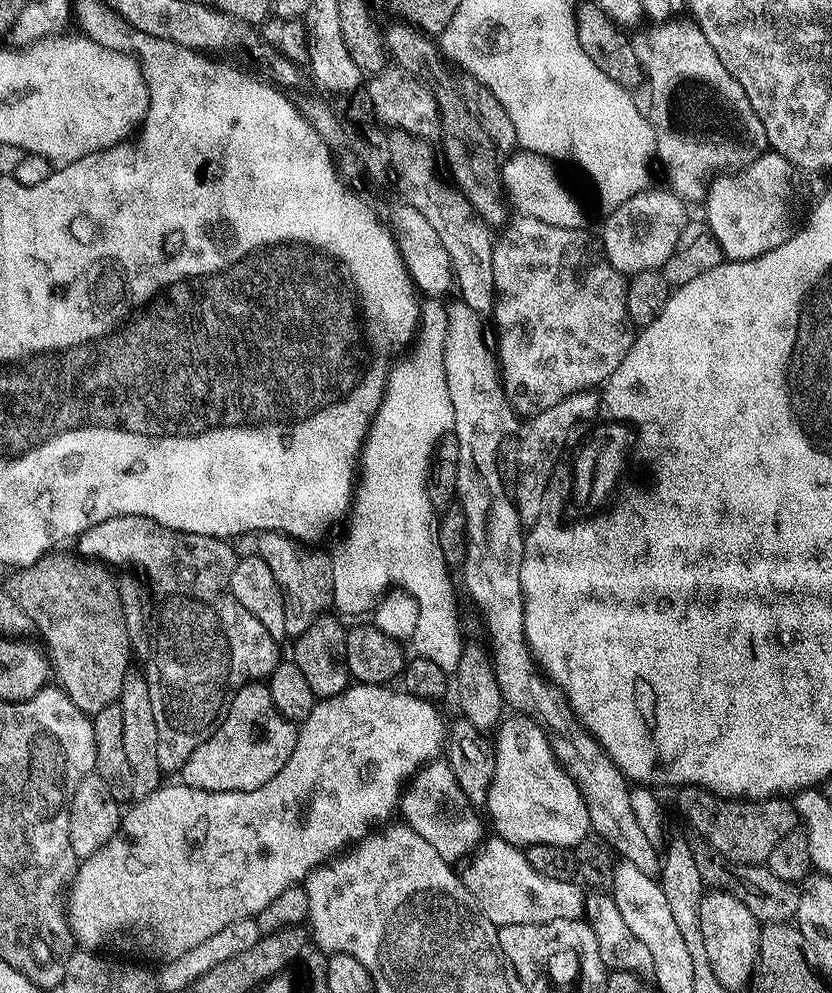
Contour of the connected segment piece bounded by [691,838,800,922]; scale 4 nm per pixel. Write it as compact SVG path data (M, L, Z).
M699 838L695 839L691 845L694 863L698 865L698 874L702 874L704 883L709 889L732 893L760 922L788 922L795 917L800 897L797 885L782 882L782 878L774 878L774 874L767 866L735 865L725 860L722 854L718 854L714 846L710 846Z

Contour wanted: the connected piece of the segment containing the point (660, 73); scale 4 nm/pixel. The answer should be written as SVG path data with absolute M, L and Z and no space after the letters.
M664 22L653 27L656 29L648 38L646 89L652 95L650 119L656 139L655 159L668 175L667 187L681 200L703 201L712 181L754 162L754 158L768 148L768 139L766 130L762 130L762 122L758 122L758 114L754 114L754 106L750 106L750 98L746 98L746 90L742 90L730 70L718 62L718 54L714 54L714 46L706 42L706 34L690 24L676 23L680 22Z

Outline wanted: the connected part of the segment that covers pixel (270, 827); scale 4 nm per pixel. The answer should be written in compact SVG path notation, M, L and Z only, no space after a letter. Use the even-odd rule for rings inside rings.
M353 683L342 694L331 696L326 700L317 700L314 710L310 710L310 718L306 718L299 725L294 754L290 754L286 766L282 766L282 770L278 770L278 774L274 774L274 778L270 778L266 786L258 786L249 792L207 792L191 788L183 782L175 782L176 784L164 782L160 787L141 795L144 797L140 801L137 799L131 805L133 808L129 812L127 809L121 815L120 828L114 834L114 838L110 838L110 842L106 842L102 850L79 861L76 877L72 879L71 889L66 897L68 924L72 927L75 943L84 950L104 950L107 949L104 948L107 944L113 944L114 947L124 951L121 953L125 957L139 958L144 962L149 962L148 960L167 962L174 958L182 958L182 954L190 954L194 946L202 946L206 938L211 938L218 934L218 930L230 926L230 922L253 919L262 910L266 910L266 906L270 906L270 902L274 902L274 898L278 898L282 890L297 887L307 880L313 872L327 865L333 859L331 856L342 851L347 844L355 845L363 841L369 835L367 832L379 820L388 820L392 816L392 811L397 811L402 793L409 781L425 767L426 762L435 761L436 755L439 752L441 755L446 748L446 724L444 726L443 714L436 709L439 707L431 700L411 696L403 690L395 692L394 689L395 687L383 684Z

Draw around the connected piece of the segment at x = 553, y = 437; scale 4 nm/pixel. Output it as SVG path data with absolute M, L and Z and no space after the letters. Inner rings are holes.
M589 390L587 392L575 392L570 394L570 398L562 398L558 406L550 406L550 410L542 410L542 414L531 417L524 428L524 433L519 433L520 449L518 450L519 474L512 488L512 497L516 502L516 509L519 512L520 523L526 528L532 527L541 521L544 500L552 480L552 474L560 460L560 447L564 444L564 439L568 436L568 431L575 424L580 424L583 420L587 422L595 421L596 413L601 411L602 396L599 391Z

